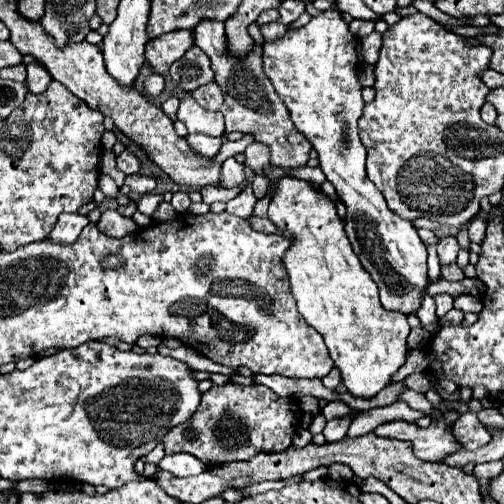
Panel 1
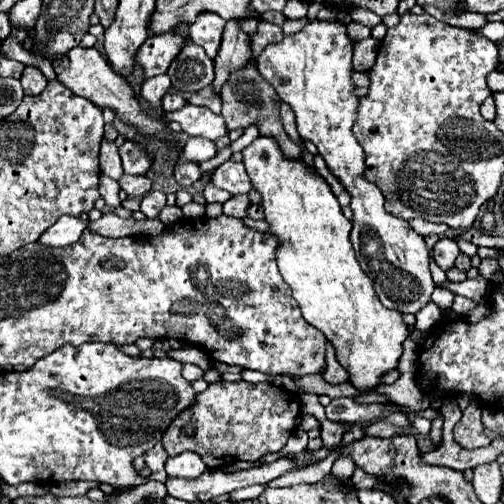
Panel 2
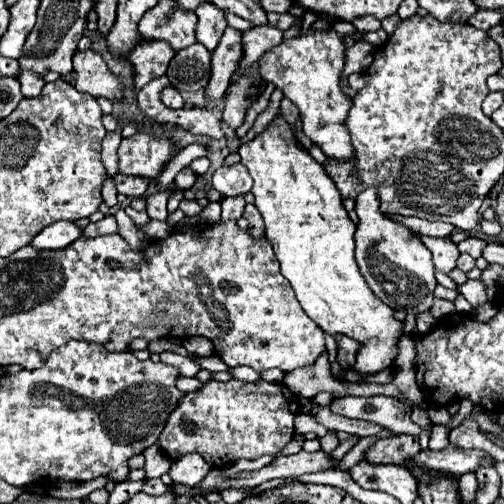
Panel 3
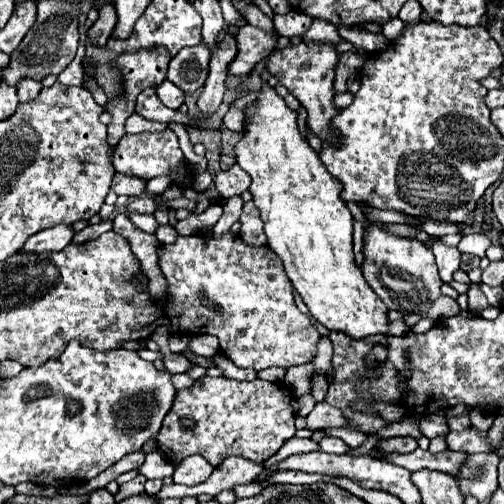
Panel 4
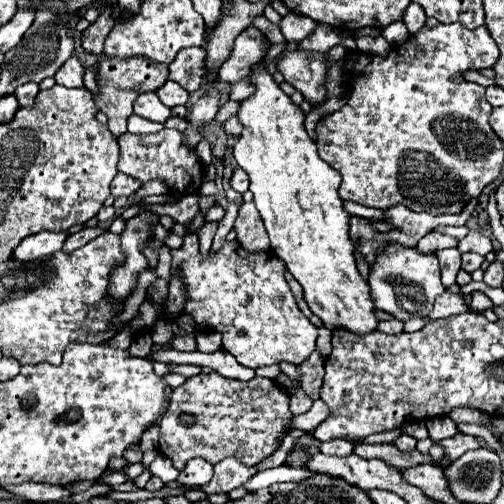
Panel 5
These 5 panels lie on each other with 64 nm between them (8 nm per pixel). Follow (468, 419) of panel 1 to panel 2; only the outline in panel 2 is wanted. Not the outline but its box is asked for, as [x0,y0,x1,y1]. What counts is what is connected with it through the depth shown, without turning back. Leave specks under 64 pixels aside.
[454,398,490,448]

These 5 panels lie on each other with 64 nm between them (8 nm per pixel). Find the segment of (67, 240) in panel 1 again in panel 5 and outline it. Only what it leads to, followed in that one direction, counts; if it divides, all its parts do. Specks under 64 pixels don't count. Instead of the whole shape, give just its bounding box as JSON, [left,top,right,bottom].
[12,232,68,262]

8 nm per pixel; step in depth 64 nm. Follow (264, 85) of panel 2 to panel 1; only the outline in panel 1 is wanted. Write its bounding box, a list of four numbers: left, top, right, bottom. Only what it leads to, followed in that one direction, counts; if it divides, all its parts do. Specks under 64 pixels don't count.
[194,20,312,168]

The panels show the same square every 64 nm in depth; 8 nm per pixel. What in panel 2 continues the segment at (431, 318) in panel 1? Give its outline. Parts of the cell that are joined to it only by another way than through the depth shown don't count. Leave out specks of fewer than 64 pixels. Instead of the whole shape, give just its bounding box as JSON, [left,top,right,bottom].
[416,302,440,332]

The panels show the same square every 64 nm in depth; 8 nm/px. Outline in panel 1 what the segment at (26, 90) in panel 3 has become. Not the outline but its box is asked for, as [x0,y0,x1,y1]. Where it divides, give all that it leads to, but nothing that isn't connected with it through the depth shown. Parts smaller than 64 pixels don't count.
[24,64,52,94]

